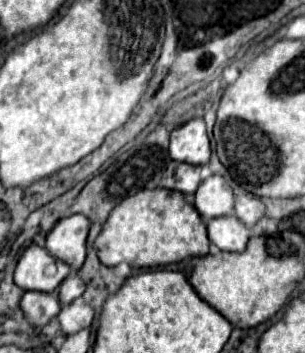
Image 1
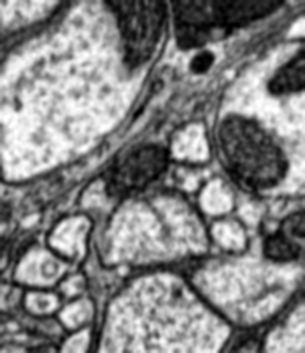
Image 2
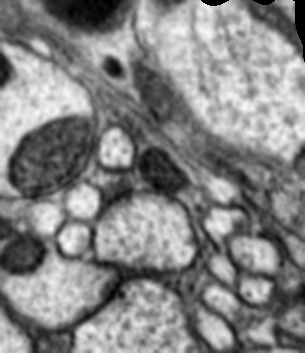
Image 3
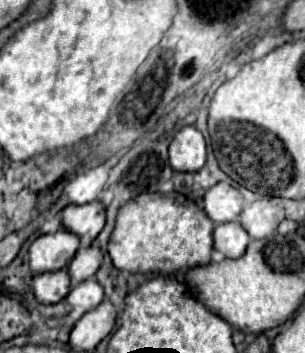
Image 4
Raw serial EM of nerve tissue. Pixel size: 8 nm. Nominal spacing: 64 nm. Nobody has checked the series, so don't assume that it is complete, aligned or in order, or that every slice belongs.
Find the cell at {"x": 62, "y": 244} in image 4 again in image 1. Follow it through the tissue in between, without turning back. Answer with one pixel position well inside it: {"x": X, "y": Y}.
{"x": 36, "y": 272}

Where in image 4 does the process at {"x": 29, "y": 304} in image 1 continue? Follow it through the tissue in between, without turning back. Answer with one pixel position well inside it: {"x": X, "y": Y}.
{"x": 51, "y": 287}

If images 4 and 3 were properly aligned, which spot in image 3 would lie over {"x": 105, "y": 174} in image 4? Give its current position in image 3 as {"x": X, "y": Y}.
{"x": 199, "y": 174}

